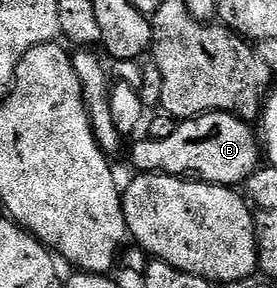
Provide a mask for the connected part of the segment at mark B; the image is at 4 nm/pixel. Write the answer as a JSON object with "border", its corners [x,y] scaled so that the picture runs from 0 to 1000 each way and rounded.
{"border":[[[718,392],[711,406],[679,406],[643,420],[643,438],[606,483],[556,490],[516,483],[484,503],[469,531],[469,559],[498,583],[502,604],[581,601],[603,615],[668,618],[697,608],[751,642],[812,642],[859,649],[892,628],[939,573],[939,490],[899,448],[892,424],[848,392]]]}

